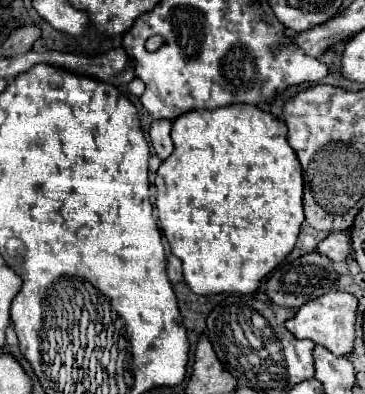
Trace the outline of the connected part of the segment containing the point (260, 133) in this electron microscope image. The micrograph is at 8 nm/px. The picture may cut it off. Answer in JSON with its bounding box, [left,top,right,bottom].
[157,104,303,294]

